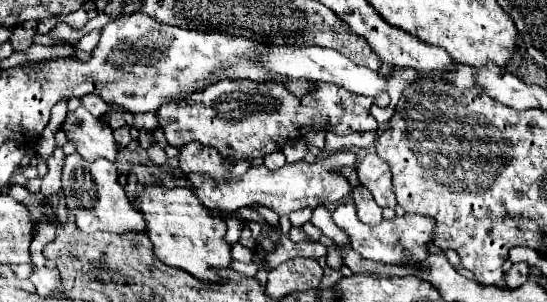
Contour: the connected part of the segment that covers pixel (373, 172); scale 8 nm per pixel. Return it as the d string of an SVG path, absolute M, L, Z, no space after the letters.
M374 155L374 163L360 163L358 165L358 179L360 183L374 195L376 203L380 207L394 207L396 205L396 197L392 191L392 177L390 177L390 167L380 161Z

